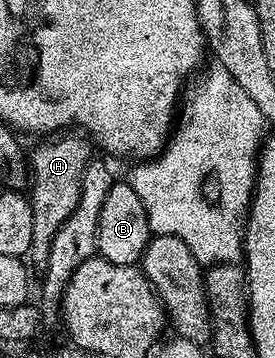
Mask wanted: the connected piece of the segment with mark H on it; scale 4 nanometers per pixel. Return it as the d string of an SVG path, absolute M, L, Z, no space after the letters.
M54 135L39 147L28 161L32 174L28 186L28 196L32 203L32 247L28 254L31 266L45 267L48 253L52 251L52 241L56 239L56 231L64 227L68 215L76 211L76 203L80 203L80 187L84 179L84 171L92 160L92 145L85 136L66 137L70 135Z

